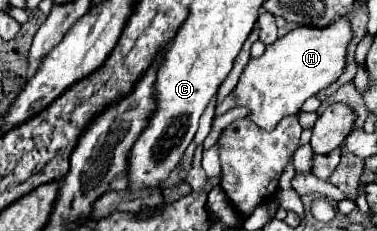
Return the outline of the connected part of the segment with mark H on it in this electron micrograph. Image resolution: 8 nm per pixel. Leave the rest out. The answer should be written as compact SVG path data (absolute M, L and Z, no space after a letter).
M340 17L322 29L298 27L286 33L282 39L268 45L262 57L250 59L232 91L236 103L252 111L250 119L260 129L272 131L284 117L296 115L308 97L318 95L344 73L350 39L352 23L348 17Z

